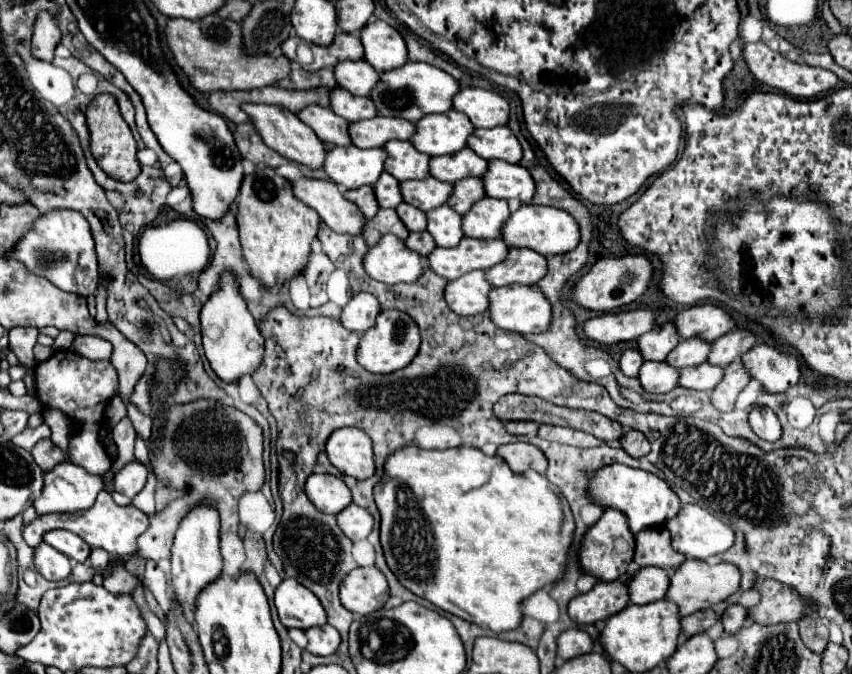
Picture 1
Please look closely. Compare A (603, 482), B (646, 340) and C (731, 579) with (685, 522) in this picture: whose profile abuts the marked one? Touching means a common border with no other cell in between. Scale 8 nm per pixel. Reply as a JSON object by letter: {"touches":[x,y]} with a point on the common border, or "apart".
{"A":{"touches":[674,517]},"B":"apart","C":{"touches":[697,559]}}

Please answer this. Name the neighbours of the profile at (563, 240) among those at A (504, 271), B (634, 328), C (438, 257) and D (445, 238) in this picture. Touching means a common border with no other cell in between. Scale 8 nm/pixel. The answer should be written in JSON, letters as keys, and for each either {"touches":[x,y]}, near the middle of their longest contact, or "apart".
{"A":{"touches":[530,249]},"B":"apart","C":{"touches":[504,243]},"D":"apart"}

